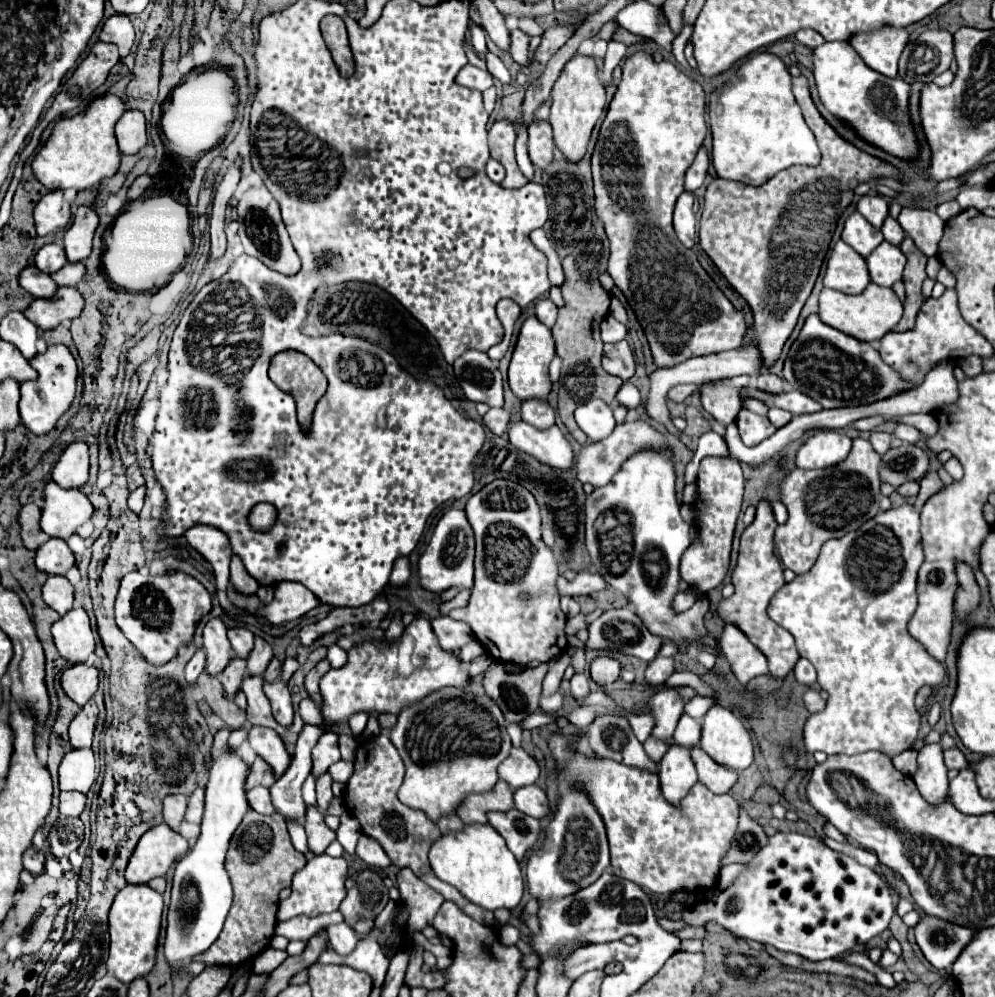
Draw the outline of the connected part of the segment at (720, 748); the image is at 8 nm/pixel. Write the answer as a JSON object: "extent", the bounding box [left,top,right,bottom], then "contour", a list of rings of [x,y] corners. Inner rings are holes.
{"extent":[700,706,746,768],"contour":[[[712,706],[706,712],[700,746],[712,760],[726,768],[746,768],[746,728],[730,708]]]}

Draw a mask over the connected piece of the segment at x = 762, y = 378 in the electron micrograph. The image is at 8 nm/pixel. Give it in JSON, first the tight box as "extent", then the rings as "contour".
{"extent":[758,372,784,394],"contour":[[[762,372],[758,376],[758,388],[766,394],[782,394],[784,392],[784,380],[772,372]]]}

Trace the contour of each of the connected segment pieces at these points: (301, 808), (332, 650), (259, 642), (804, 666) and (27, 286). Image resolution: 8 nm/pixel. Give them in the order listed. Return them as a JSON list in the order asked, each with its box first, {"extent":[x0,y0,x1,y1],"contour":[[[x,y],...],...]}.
[{"extent":[270,724,324,822],"contour":[[[306,724],[302,728],[290,768],[270,788],[272,804],[274,804],[276,812],[280,812],[286,820],[298,820],[298,822],[304,820],[306,804],[302,800],[302,784],[310,776],[310,766],[312,766],[310,750],[318,742],[320,734],[324,734],[324,728],[320,728],[320,726]]]},{"extent":[328,646,346,668],"contour":[[[330,646],[328,648],[328,662],[332,668],[340,668],[342,664],[346,664],[346,650],[342,650],[340,646]]]},{"extent":[246,638,274,676],"contour":[[[256,638],[254,650],[252,650],[250,658],[248,658],[248,672],[246,672],[246,674],[248,674],[248,676],[262,676],[272,658],[274,658],[272,646],[270,646],[266,640]]]},{"extent":[794,658,816,684],"contour":[[[800,658],[794,666],[794,676],[798,682],[802,684],[814,684],[816,682],[816,670],[814,666],[806,660],[806,658]]]},{"extent":[18,266,58,298],"contour":[[[36,266],[24,268],[20,272],[20,276],[18,276],[18,284],[26,292],[30,292],[34,298],[52,298],[54,292],[56,292],[56,288],[58,288],[56,282],[48,274],[40,272]]]}]

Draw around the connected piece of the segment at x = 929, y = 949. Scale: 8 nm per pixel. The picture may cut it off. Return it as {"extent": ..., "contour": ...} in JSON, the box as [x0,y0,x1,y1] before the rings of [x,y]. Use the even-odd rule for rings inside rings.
{"extent":[902,910,978,972],"contour":[[[918,910],[904,914],[902,920],[906,926],[914,928],[916,944],[926,960],[940,972],[954,964],[954,960],[962,954],[962,948],[966,948],[974,932],[978,932],[976,928],[962,928],[960,924],[950,924],[936,916],[924,916],[920,920]]]}

